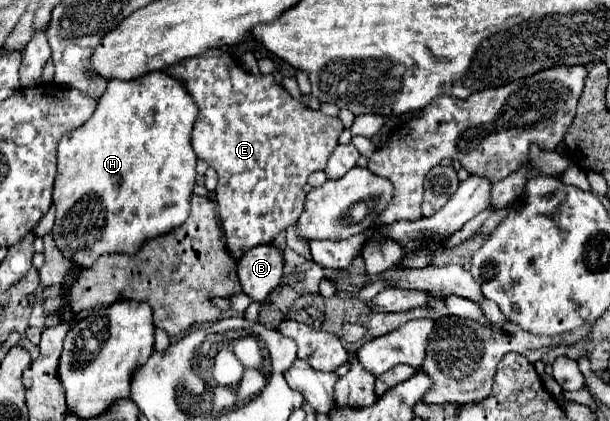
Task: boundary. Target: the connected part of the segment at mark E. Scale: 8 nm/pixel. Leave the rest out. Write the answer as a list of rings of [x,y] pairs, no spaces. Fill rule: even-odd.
[[[208,50],[200,56],[184,58],[166,72],[186,84],[200,108],[192,130],[192,148],[198,158],[206,160],[208,166],[218,172],[214,196],[230,254],[240,258],[246,250],[250,250],[250,246],[272,242],[280,230],[300,218],[306,200],[306,180],[312,172],[326,168],[326,160],[344,130],[342,122],[304,106],[300,100],[294,100],[286,88],[272,80],[272,76],[246,72],[236,60],[220,50]]]

